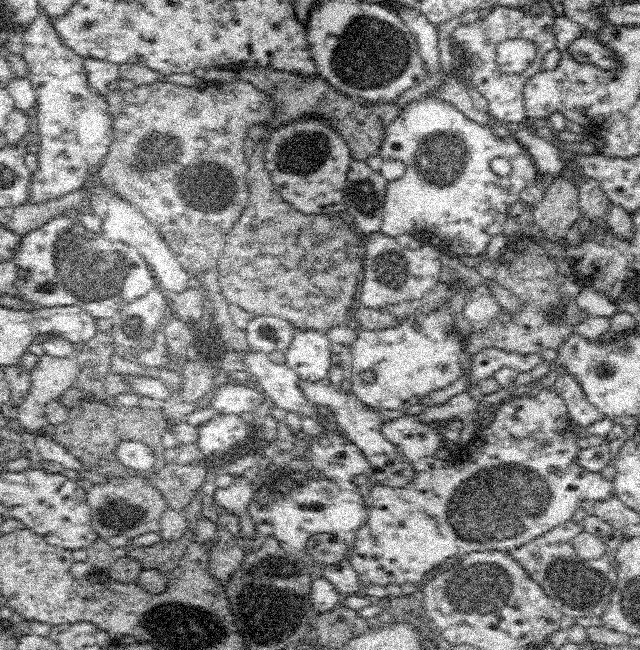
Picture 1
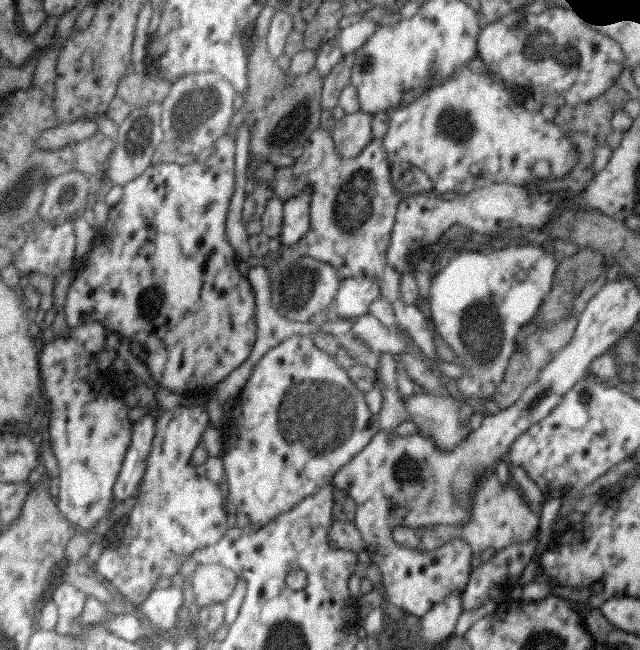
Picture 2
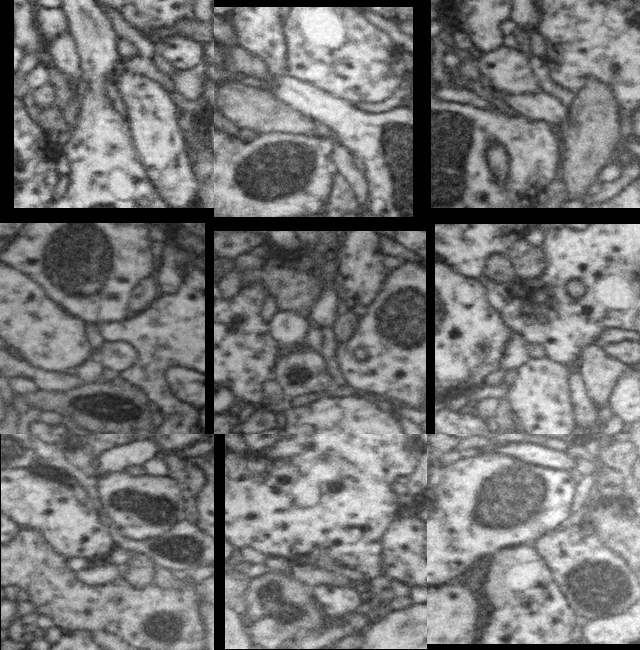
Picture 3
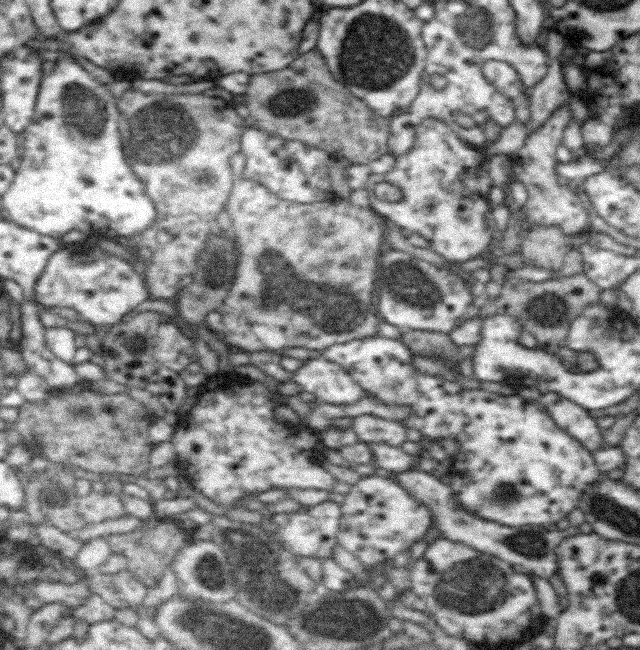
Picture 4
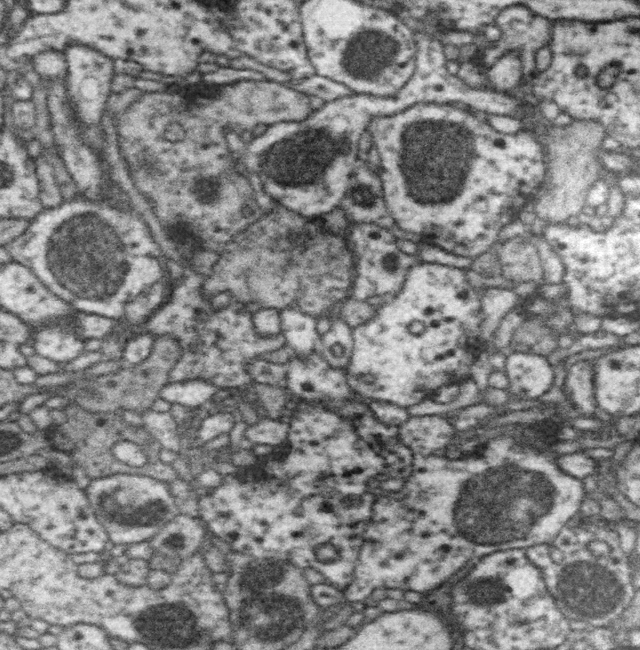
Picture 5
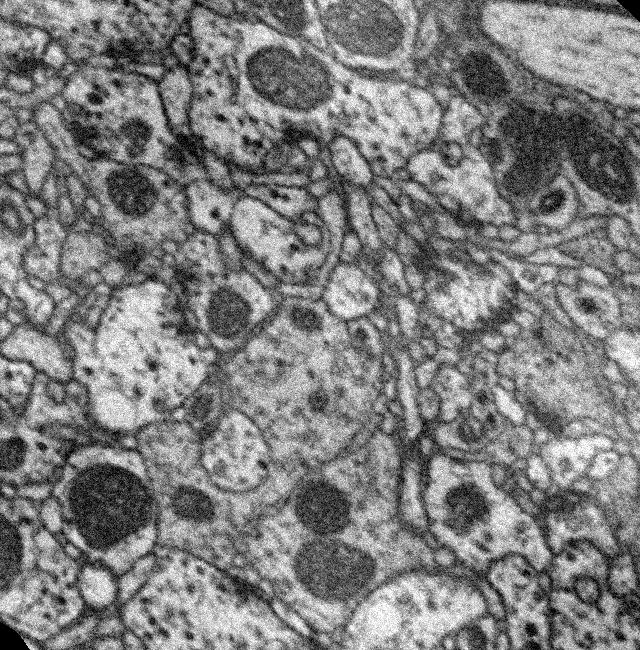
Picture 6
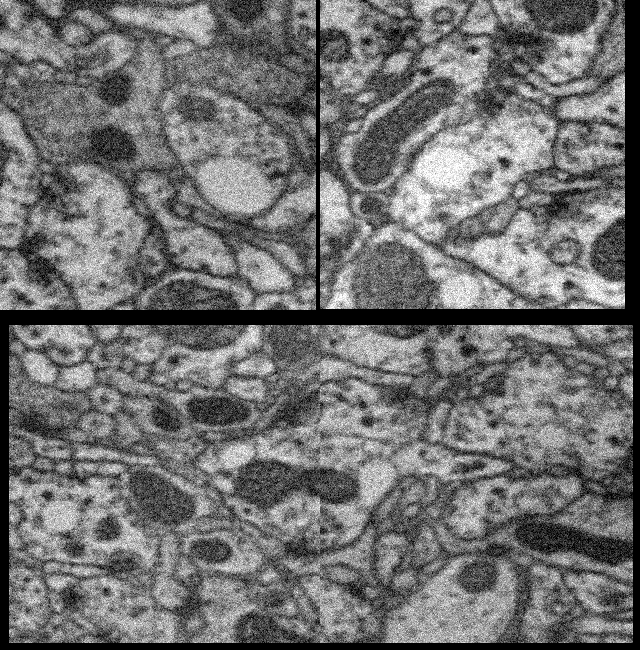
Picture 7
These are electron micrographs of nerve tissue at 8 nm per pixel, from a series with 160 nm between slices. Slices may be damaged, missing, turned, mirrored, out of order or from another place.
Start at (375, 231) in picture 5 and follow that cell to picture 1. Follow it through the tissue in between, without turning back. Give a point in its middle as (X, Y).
(392, 275)

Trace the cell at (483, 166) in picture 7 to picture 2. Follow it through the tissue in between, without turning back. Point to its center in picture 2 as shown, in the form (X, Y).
(406, 482)

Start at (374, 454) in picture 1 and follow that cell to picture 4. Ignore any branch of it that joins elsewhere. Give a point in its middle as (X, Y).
(533, 548)

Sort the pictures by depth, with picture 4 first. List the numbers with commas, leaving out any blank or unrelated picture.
4, 6, 1, 5, 3, 2, 7

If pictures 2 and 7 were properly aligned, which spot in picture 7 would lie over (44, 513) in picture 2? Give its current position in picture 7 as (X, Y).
(571, 529)

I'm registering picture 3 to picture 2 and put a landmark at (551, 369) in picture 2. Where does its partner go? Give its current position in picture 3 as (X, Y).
(282, 98)

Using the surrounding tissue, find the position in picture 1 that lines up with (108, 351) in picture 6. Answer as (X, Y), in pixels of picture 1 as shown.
(470, 173)

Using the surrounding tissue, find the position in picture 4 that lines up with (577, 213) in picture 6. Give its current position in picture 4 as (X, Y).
(189, 573)

